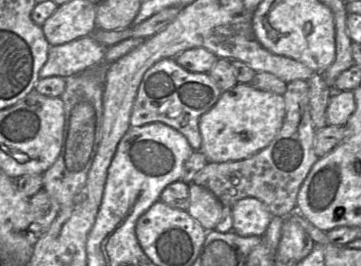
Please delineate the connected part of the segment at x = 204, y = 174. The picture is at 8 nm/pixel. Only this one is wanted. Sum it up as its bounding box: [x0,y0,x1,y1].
[193,80,319,217]

